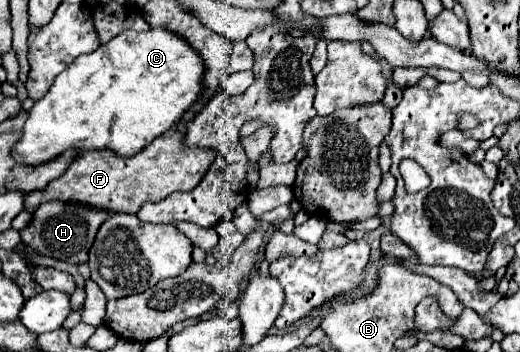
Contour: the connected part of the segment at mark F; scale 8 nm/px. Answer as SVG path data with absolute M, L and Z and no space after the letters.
M169 130L129 160L117 160L117 156L101 156L101 152L85 152L77 156L63 176L49 182L45 192L27 194L23 208L27 212L35 212L43 202L61 200L95 210L107 210L109 214L135 214L147 200L159 202L173 192L193 190L207 172L209 162L213 162L213 152L209 152L207 148L187 148L183 144L183 134L177 130Z

